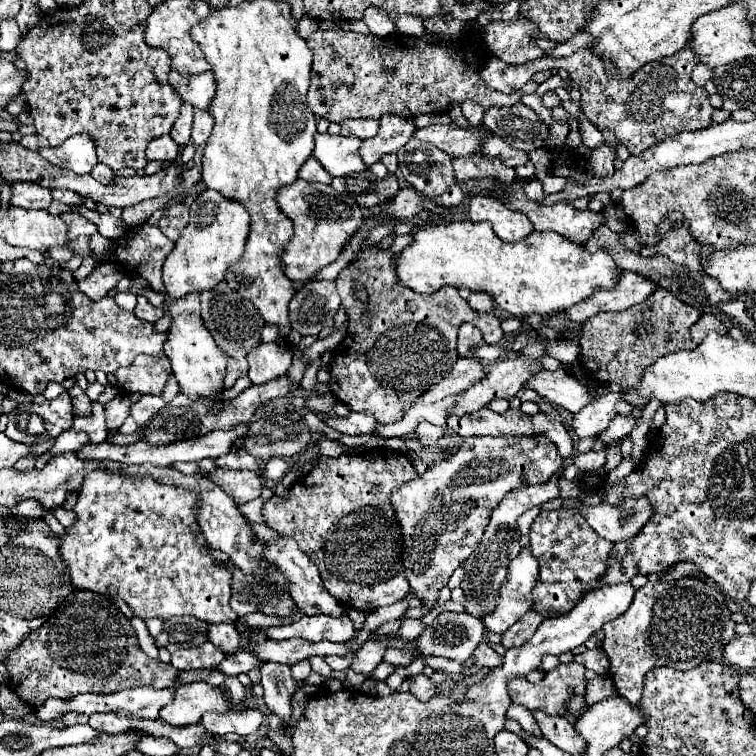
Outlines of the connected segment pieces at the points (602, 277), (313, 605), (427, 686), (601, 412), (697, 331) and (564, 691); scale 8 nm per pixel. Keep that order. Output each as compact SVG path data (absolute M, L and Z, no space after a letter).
M453 221L439 225L421 225L419 231L413 233L413 237L413 245L405 247L397 259L397 277L405 287L419 293L433 293L443 285L487 291L501 309L515 317L527 317L531 313L539 313L543 317L563 313L571 305L587 299L591 293L595 293L595 289L615 289L615 283L621 275L621 269L615 267L607 249L589 253L583 245L563 239L563 235L555 235L551 231L533 231L519 243L503 243L491 229L491 223Z
M279 537L273 543L267 543L265 549L265 559L271 561L273 565L277 565L283 575L291 581L291 597L295 599L299 611L307 613L307 615L331 615L331 617L341 617L345 613L343 603L339 603L331 593L327 593L327 589L323 587L323 581L319 577L319 571L315 567L315 563L309 561L309 557L297 547L297 543L293 543L293 539L285 539Z
M419 673L419 675L411 677L411 679L413 679L413 683L411 683L411 693L415 693L419 701L427 701L427 699L435 693L435 685L433 685L423 673Z
M609 391L607 395L603 395L601 399L597 399L595 403L583 407L583 411L579 411L577 415L573 415L573 421L571 421L571 427L573 427L573 435L577 435L579 439L581 437L589 437L589 435L599 435L603 429L607 429L609 421L617 415L617 403L619 399L623 399L625 403L627 401L627 391Z
M701 315L701 319L691 327L691 337L693 337L693 343L701 343L705 339L705 335L709 331L719 331L719 333L727 333L725 325L715 317L715 315Z
M571 661L561 663L557 669L549 671L539 683L529 683L527 679L509 681L509 695L513 703L521 703L527 709L543 709L547 715L563 715L567 711L567 701L575 695L585 697L587 679L585 667Z

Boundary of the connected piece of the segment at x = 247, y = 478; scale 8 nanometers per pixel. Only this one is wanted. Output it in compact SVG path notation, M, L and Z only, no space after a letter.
M215 469L205 477L209 477L213 483L219 483L219 487L223 487L223 491L227 491L227 495L231 495L237 505L245 505L247 501L257 499L263 491L261 475L253 471Z

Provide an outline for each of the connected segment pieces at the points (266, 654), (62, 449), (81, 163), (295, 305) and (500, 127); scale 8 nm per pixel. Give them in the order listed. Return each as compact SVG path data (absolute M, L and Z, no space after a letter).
M287 639L287 641L265 641L261 645L253 647L255 655L259 655L261 661L273 661L283 665L295 665L307 657L313 655L339 655L345 657L351 653L351 643L331 643L331 641L307 641L307 639Z
M67 429L63 431L63 435L59 435L49 451L49 455L59 455L59 453L76 452L79 447L90 444L86 433L77 433L75 429Z
M73 135L57 147L39 149L39 153L53 165L71 169L75 173L89 173L97 165L93 139L87 135Z
M311 281L303 285L303 289L297 291L289 303L291 327L295 327L295 331L301 335L319 335L321 329L335 325L335 315L339 307L341 307L341 299L335 289L335 281Z
M517 103L513 107L491 107L485 111L483 117L483 125L491 129L491 133L499 135L505 139L505 143L509 143L511 147L523 149L523 151L535 151L543 147L543 141L549 137L549 129L547 125L523 103Z

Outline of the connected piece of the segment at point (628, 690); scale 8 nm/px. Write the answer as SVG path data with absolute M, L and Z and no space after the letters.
M681 577L681 583L677 583L677 581L671 581L671 583L647 583L647 585L643 585L643 587L639 587L639 589L635 591L633 603L631 603L631 607L629 607L623 615L619 615L617 619L611 619L611 621L607 621L607 623L603 625L603 635L605 635L605 637L603 637L601 647L603 647L603 651L605 651L607 657L609 657L609 677L611 677L611 681L615 683L615 689L617 689L617 693L619 693L621 697L625 697L625 699L631 701L631 703L637 703L637 701L641 699L643 677L645 677L647 671L651 671L653 667L673 667L673 669L679 669L679 671L689 671L689 669L693 669L693 667L699 665L699 663L715 661L715 659L723 657L725 645L735 637L735 625L737 625L737 623L731 619L731 611L729 611L729 607L727 607L727 595L723 595L723 591L719 591L719 587L717 587L711 579L703 581L703 579L699 579L699 577Z

